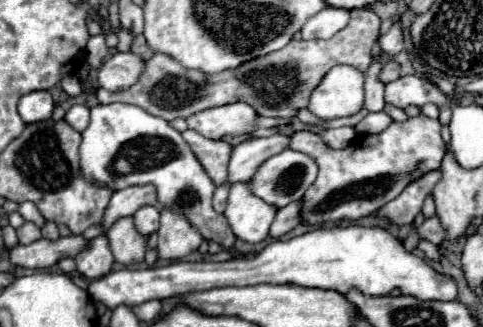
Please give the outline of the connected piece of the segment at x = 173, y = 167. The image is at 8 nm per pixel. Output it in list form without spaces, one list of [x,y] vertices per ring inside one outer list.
[[[127,103],[95,105],[91,109],[91,123],[83,131],[83,141],[81,141],[81,147],[79,147],[79,155],[81,155],[81,161],[79,161],[81,163],[81,173],[85,175],[87,181],[93,181],[97,185],[105,185],[113,191],[125,189],[129,185],[155,183],[157,185],[159,207],[169,207],[169,209],[177,209],[177,213],[185,213],[185,217],[189,217],[189,221],[199,229],[203,239],[207,239],[207,241],[213,239],[223,249],[239,255],[239,251],[235,251],[235,247],[233,247],[235,235],[233,235],[225,215],[217,213],[211,205],[213,191],[215,191],[213,181],[209,181],[209,177],[201,169],[201,163],[197,161],[197,157],[193,157],[193,151],[189,149],[189,145],[185,143],[181,133],[177,129],[173,129],[165,119],[155,117],[155,115],[147,113],[145,109],[141,109],[137,105],[127,105]]]

